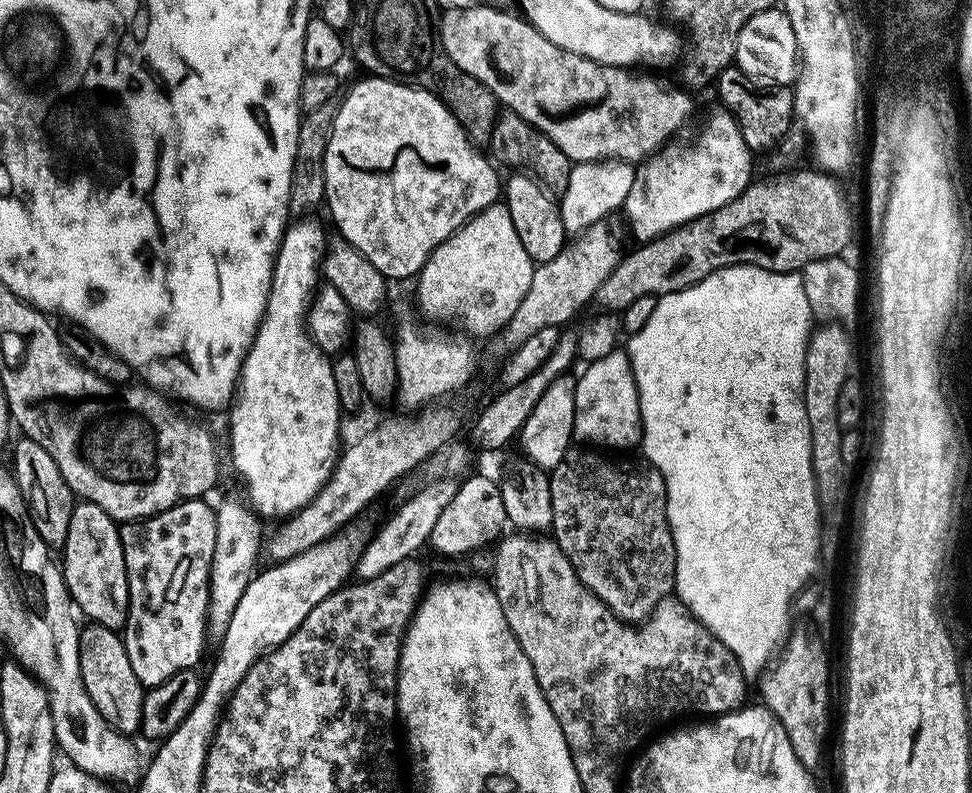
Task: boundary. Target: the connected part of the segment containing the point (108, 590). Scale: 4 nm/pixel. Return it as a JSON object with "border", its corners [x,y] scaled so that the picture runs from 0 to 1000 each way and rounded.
{"border":[[[82,633],[75,639],[64,700],[66,700],[66,706],[64,705],[66,738],[70,740],[73,760],[79,768],[82,765],[95,781],[92,783],[96,788],[116,794],[127,793],[128,781],[132,778],[130,704],[126,699],[126,683],[123,682],[123,667],[120,657],[116,656],[113,648],[109,648],[109,643],[105,643],[103,634]]]}

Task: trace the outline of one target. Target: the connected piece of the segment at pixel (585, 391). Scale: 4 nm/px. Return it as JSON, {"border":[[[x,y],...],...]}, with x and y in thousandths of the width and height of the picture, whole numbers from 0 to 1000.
{"border":[[[635,441],[615,451],[604,460],[601,470],[596,470],[591,497],[591,542],[594,556],[604,557],[617,567],[650,567],[663,552],[663,538],[658,526],[658,503],[654,491],[654,478],[650,470],[650,459],[646,455],[645,443]]]}

